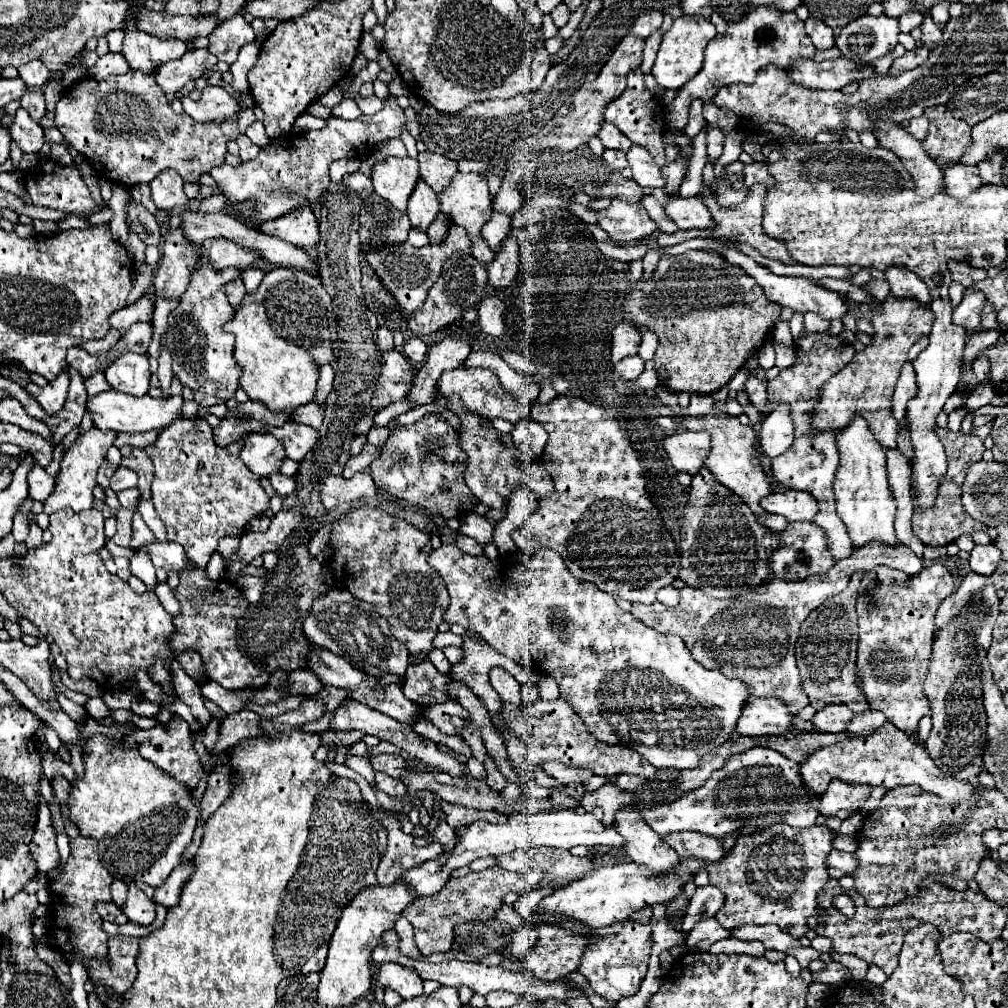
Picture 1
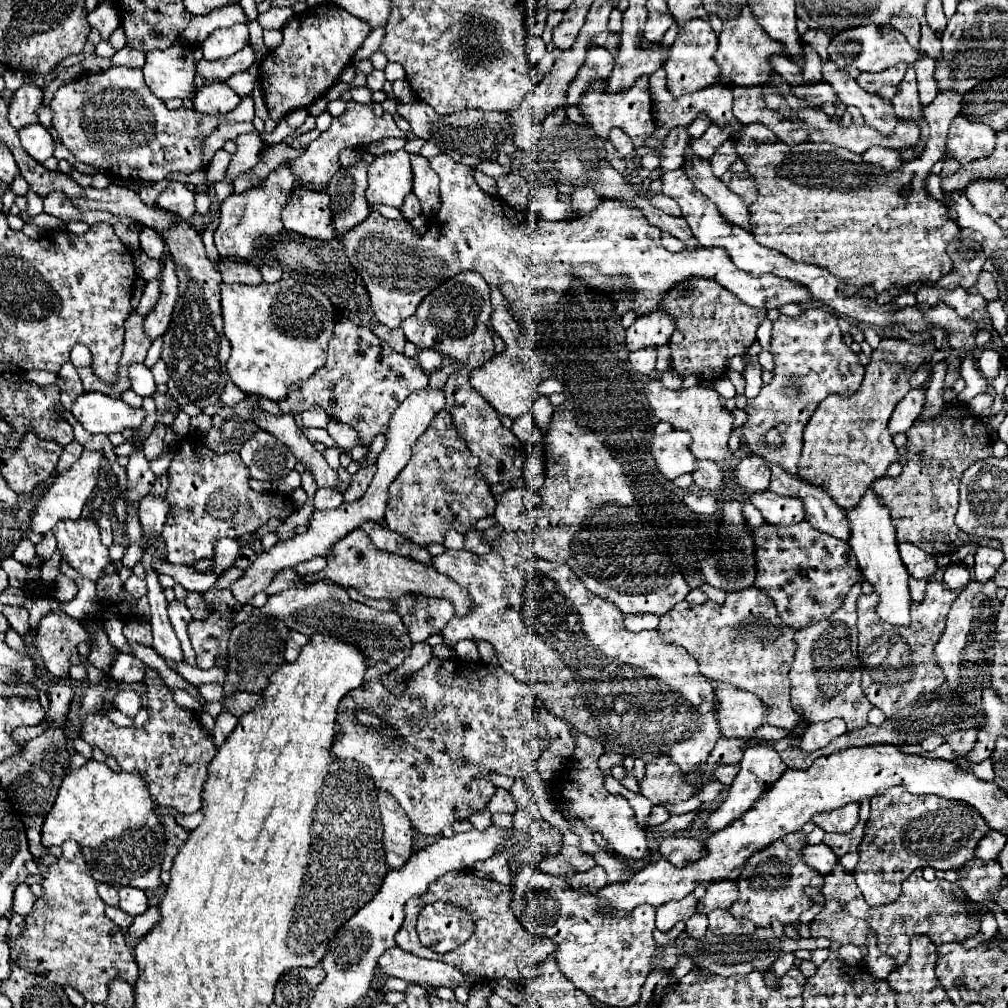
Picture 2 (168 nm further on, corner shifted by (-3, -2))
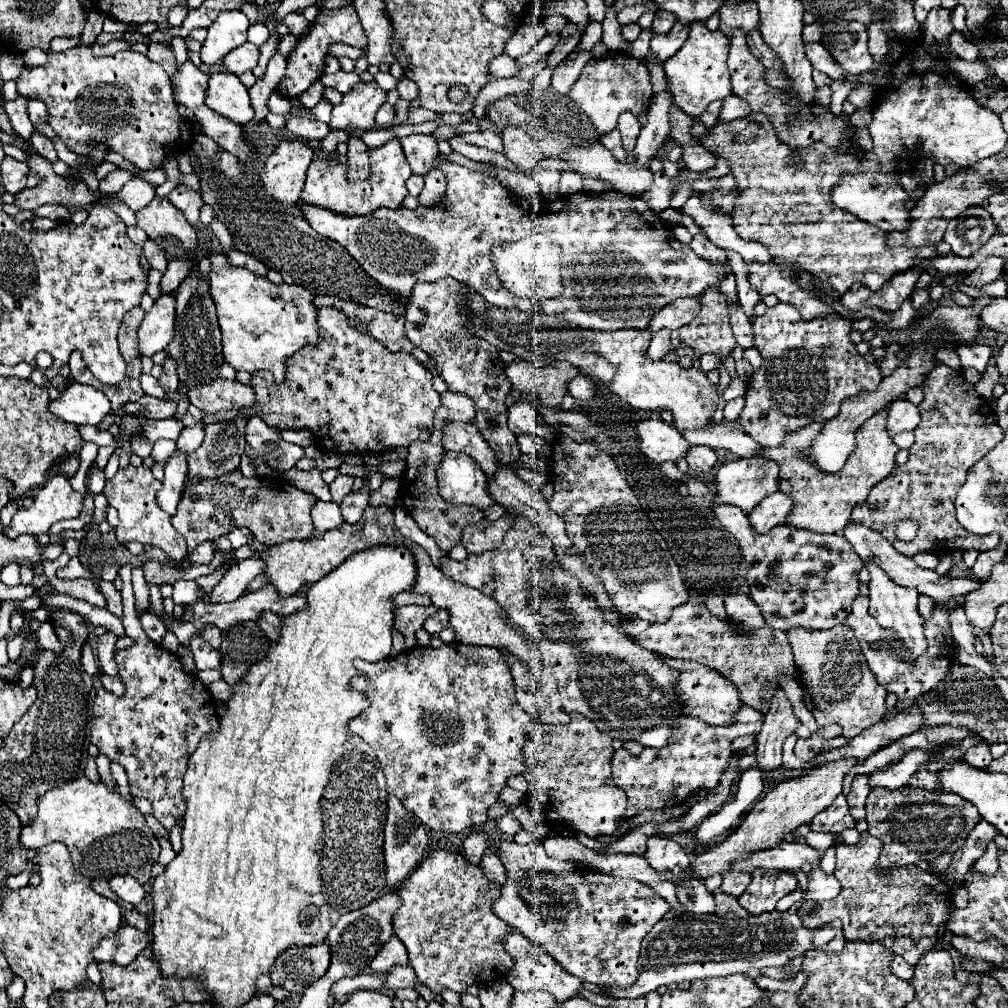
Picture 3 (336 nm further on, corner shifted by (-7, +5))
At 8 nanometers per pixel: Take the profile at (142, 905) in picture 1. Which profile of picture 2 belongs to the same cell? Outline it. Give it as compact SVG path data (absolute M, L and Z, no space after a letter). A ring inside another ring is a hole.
M120 887L118 895L120 895L120 907L122 907L122 911L126 911L130 915L140 915L142 911L148 909L148 899L146 899L146 893L142 889Z

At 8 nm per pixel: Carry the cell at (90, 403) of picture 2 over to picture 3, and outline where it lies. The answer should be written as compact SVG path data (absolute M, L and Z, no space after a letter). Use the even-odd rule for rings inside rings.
M70 384L56 400L50 400L48 410L68 424L98 426L110 412L110 400L100 390L82 384Z

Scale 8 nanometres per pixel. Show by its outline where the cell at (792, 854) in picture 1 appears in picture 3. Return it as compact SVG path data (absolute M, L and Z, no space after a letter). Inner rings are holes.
M756 870L752 874L752 882L746 888L746 892L738 898L740 906L748 910L748 914L758 916L762 912L776 910L776 902L790 894L796 888L796 878L792 874L780 874L780 872L762 872Z

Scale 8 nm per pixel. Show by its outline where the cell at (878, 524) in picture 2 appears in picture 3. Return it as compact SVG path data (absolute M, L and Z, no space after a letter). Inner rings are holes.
M866 562L868 570L870 570L870 616L882 626L882 628L890 628L896 632L896 638L900 640L900 648L902 652L898 654L900 660L912 664L916 662L924 650L926 650L926 638L924 638L924 620L922 616L918 614L918 592L910 590L910 588L902 588L898 584L894 584L874 562Z

